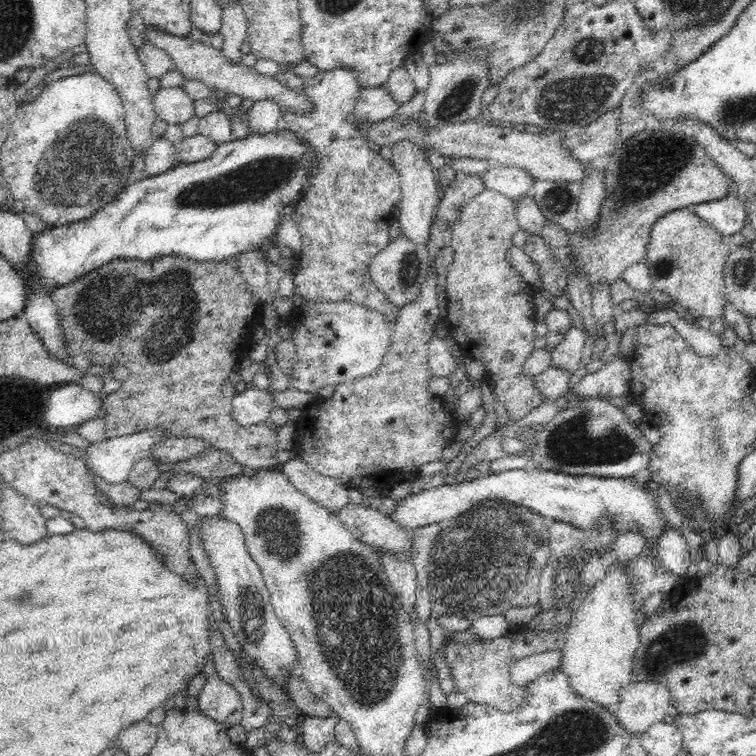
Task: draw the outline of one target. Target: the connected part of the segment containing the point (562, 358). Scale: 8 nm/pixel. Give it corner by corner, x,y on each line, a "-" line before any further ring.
570,326
563,333
563,341
554,345
550,353
550,365
560,367
564,371
574,373
575,370
583,363
586,358
582,354
584,340
586,338
584,331

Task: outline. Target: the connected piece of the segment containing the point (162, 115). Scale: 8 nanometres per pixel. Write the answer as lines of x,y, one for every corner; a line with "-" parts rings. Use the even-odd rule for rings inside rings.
160,86
151,100
156,118
168,123
168,125
182,126
195,117
195,100
190,98
182,87
164,88

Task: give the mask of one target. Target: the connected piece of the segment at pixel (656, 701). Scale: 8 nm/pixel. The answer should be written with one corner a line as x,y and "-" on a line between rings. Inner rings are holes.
643,681
632,682
627,687
621,689
620,700
617,703
611,704
608,709
616,715
616,719
620,721
620,725
629,734
642,734
647,732
652,724
663,721
670,704
670,691
664,683

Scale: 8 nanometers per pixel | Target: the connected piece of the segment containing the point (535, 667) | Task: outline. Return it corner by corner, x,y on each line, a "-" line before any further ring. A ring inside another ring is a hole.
561,651
525,656
518,662
512,662
512,683
515,686
528,686
542,674
560,670
562,660

